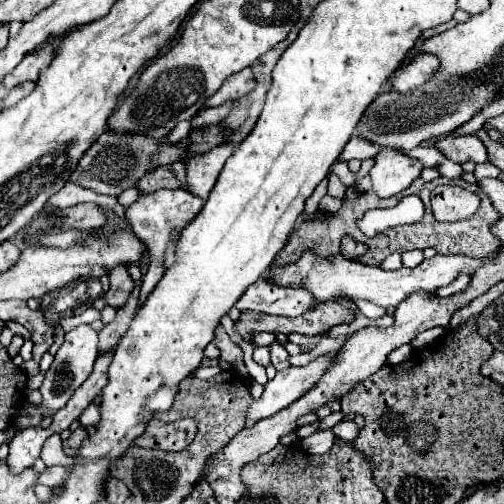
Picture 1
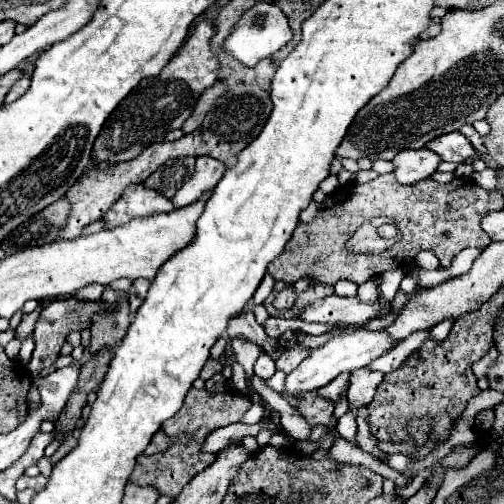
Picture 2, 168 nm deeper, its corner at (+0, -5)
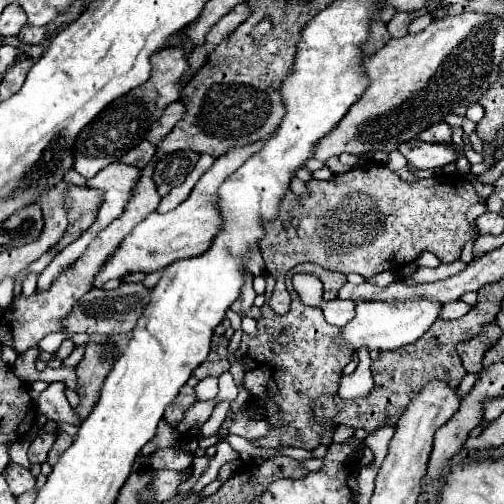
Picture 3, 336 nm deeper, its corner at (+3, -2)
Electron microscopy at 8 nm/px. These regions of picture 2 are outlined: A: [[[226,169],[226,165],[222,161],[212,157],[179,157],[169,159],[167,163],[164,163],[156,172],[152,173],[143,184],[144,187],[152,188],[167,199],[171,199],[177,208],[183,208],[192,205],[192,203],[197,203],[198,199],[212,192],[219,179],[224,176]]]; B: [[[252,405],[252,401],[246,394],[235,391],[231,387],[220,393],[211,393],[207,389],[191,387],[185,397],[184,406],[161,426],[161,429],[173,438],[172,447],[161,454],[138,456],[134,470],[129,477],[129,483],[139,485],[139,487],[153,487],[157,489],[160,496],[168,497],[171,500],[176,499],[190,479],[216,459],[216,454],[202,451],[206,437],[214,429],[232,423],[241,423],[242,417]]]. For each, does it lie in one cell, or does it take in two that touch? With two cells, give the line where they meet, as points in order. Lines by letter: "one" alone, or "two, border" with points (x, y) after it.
A: two, border (196, 158), (191, 174), (175, 192), (171, 200)
B: one

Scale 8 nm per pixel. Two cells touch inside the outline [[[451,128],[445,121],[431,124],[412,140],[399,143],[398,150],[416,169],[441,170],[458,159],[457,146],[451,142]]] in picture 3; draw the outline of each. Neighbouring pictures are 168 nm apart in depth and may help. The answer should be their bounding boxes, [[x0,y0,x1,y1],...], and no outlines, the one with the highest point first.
[[417,122,452,143],[398,137,459,170]]

